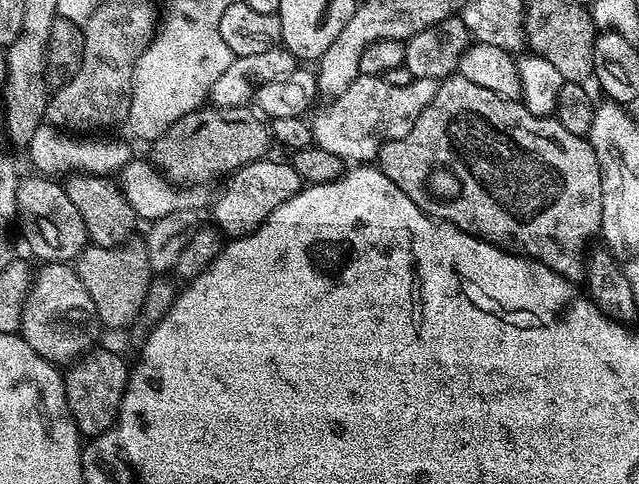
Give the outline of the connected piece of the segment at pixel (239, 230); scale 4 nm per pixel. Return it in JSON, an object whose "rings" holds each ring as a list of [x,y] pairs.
{"rings":[[[273,158],[255,160],[246,166],[236,169],[227,177],[224,189],[220,192],[220,197],[215,197],[211,205],[210,213],[214,219],[215,227],[219,228],[225,237],[235,238],[238,236],[247,236],[249,232],[254,231],[282,202],[290,202],[294,194],[298,194],[302,187],[302,181],[298,170],[294,170],[291,162],[279,164]]]}

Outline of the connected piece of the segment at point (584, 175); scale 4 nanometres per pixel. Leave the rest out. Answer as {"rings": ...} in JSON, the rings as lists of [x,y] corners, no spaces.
{"rings":[[[453,74],[447,80],[437,83],[434,98],[430,98],[430,106],[418,114],[418,122],[410,126],[410,134],[406,138],[398,138],[386,142],[380,148],[378,157],[378,167],[381,172],[414,202],[424,212],[427,212],[433,220],[443,220],[446,224],[453,224],[455,228],[460,228],[464,232],[469,232],[472,236],[477,236],[479,240],[490,242],[494,246],[503,248],[505,252],[515,252],[517,256],[526,256],[529,260],[537,260],[539,264],[544,264],[550,270],[554,270],[560,276],[565,276],[567,280],[576,282],[585,275],[586,253],[589,251],[588,243],[592,239],[601,235],[602,226],[602,178],[600,177],[600,167],[596,151],[588,143],[585,137],[578,134],[570,134],[566,126],[562,126],[559,120],[552,116],[535,116],[526,110],[526,106],[520,100],[507,100],[494,90],[485,90],[483,86],[477,86],[475,82],[470,82],[458,74]]]}

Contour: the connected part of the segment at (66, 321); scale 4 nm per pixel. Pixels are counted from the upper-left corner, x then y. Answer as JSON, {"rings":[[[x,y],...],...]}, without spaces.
{"rings":[[[48,262],[41,268],[44,269],[33,275],[28,296],[24,299],[19,335],[42,358],[64,366],[97,343],[96,335],[102,332],[102,325],[96,316],[94,298],[90,298],[71,263]]]}

